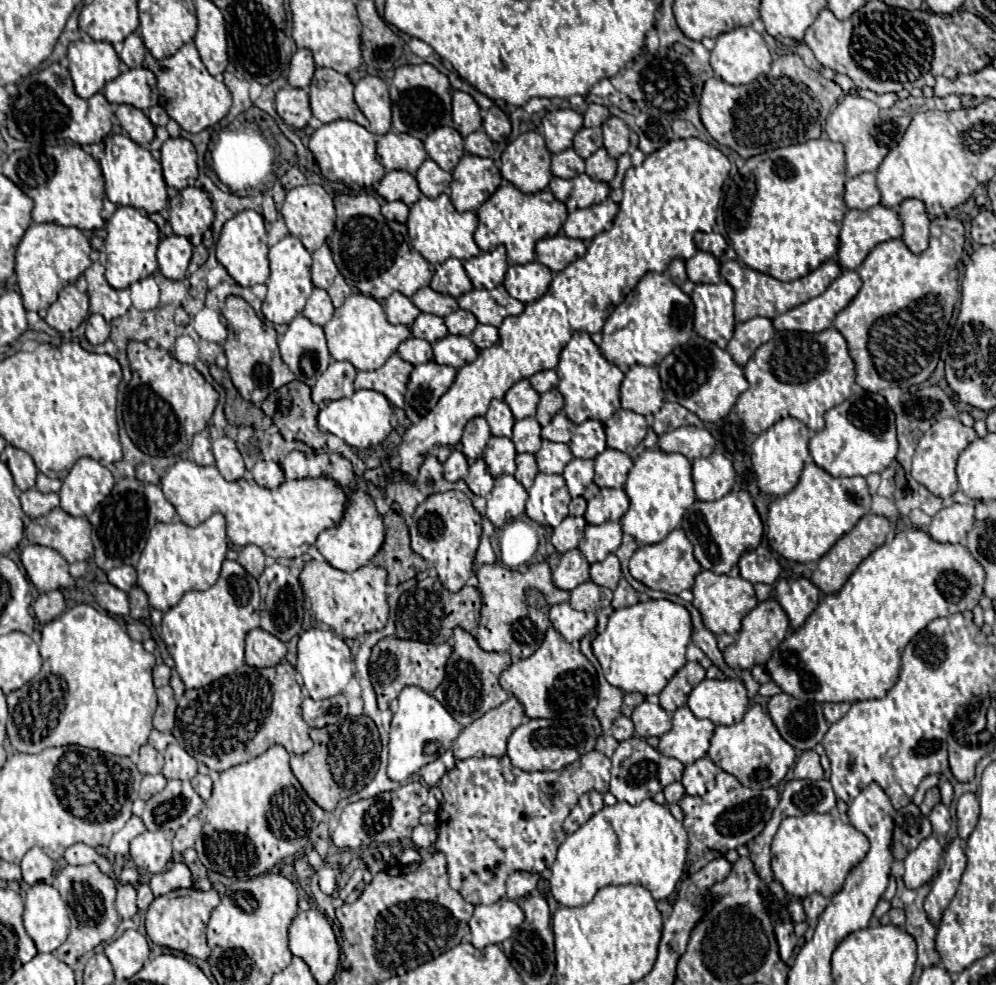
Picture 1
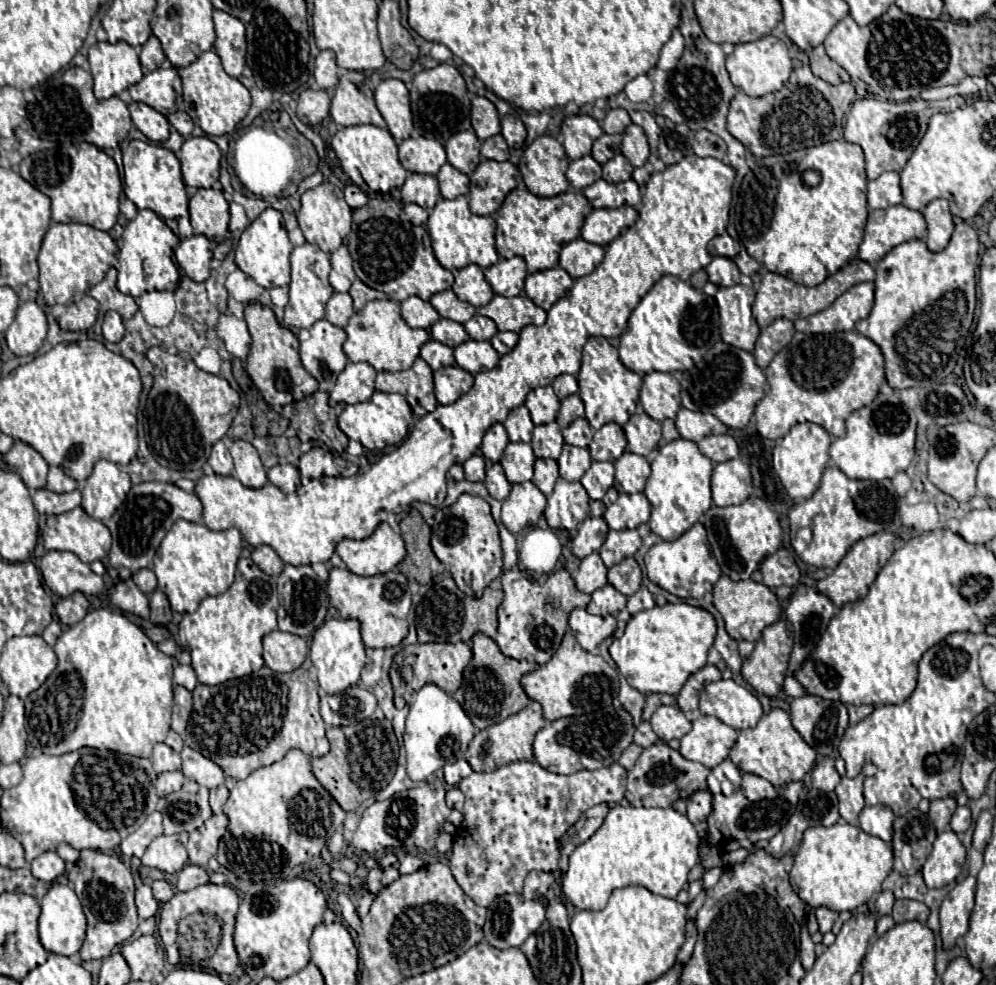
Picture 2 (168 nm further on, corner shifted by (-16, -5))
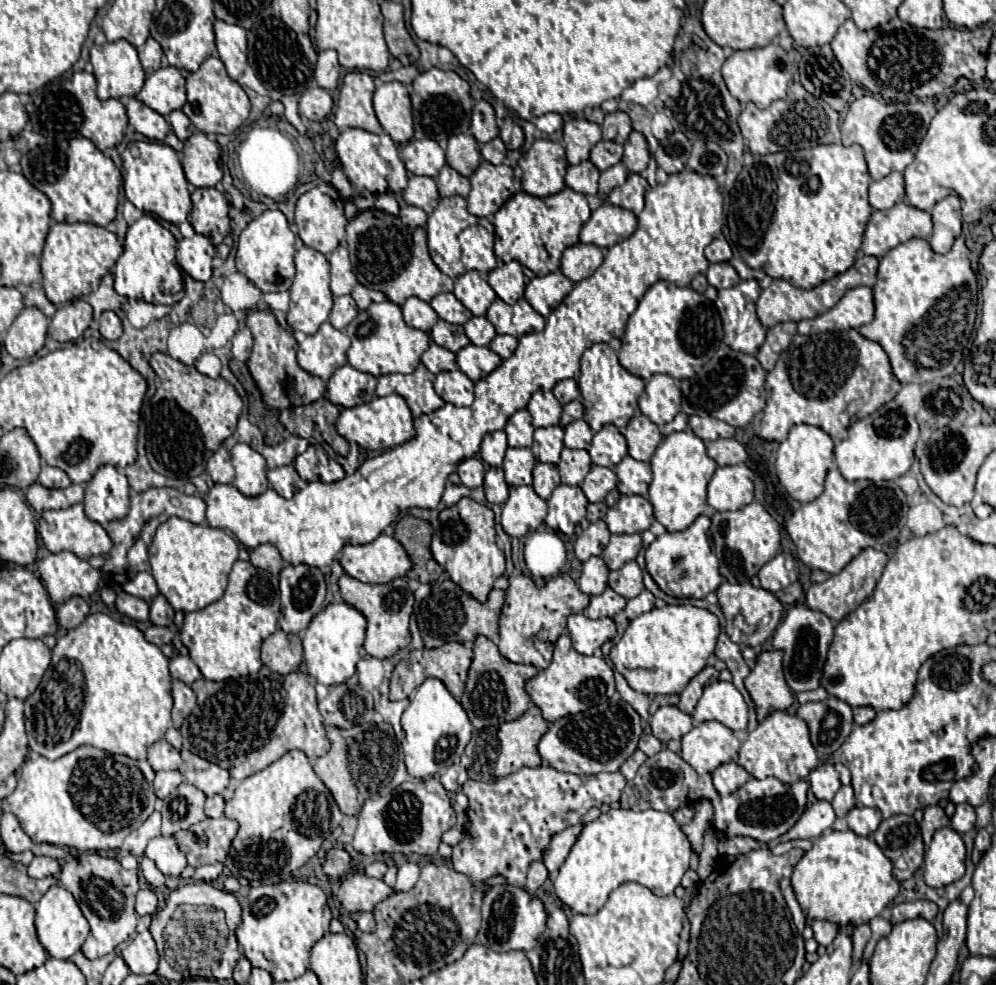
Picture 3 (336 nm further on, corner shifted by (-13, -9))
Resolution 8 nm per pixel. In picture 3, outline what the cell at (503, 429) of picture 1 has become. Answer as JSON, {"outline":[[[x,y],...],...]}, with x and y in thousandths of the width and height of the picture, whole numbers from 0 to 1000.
{"outline":[[[529,415],[515,419],[507,434],[507,440],[511,444],[511,454],[533,454],[535,438],[537,436],[533,431],[533,421]]]}

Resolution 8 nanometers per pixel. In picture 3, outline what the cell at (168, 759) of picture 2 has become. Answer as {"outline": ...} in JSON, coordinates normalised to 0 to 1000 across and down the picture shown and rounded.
{"outline":[[[158,752],[158,754],[154,754],[154,756],[150,758],[148,773],[152,775],[154,783],[178,781],[178,779],[182,777],[180,762],[174,762],[174,758],[170,758],[170,754],[166,754],[166,752]]]}

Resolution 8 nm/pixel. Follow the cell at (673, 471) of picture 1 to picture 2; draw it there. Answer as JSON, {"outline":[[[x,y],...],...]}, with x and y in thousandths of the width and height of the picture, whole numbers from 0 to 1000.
{"outline":[[[677,446],[661,456],[661,462],[655,470],[655,482],[649,490],[647,503],[655,513],[655,525],[651,529],[653,537],[669,549],[681,547],[691,539],[715,513],[713,503],[713,482],[717,470],[703,460],[701,452],[691,446]]]}

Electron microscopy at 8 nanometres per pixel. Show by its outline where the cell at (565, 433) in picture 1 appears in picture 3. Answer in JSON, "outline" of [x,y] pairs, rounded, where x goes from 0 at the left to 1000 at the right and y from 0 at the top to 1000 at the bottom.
{"outline":[[[585,425],[575,427],[575,429],[571,429],[567,434],[565,450],[571,456],[591,456],[593,446],[595,446],[595,438],[593,438],[593,434]]]}

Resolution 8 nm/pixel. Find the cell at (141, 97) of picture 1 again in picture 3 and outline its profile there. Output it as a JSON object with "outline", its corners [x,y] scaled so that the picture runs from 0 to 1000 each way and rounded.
{"outline":[[[162,68],[146,80],[144,90],[136,98],[166,119],[186,107],[186,80],[180,70]]]}

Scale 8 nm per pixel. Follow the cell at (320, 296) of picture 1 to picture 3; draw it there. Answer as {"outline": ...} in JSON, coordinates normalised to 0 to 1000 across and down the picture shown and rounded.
{"outline":[[[344,299],[344,302],[336,302],[336,308],[334,308],[334,314],[332,314],[332,320],[330,320],[330,328],[344,336],[356,322],[358,322],[358,310],[354,306],[352,299]]]}

